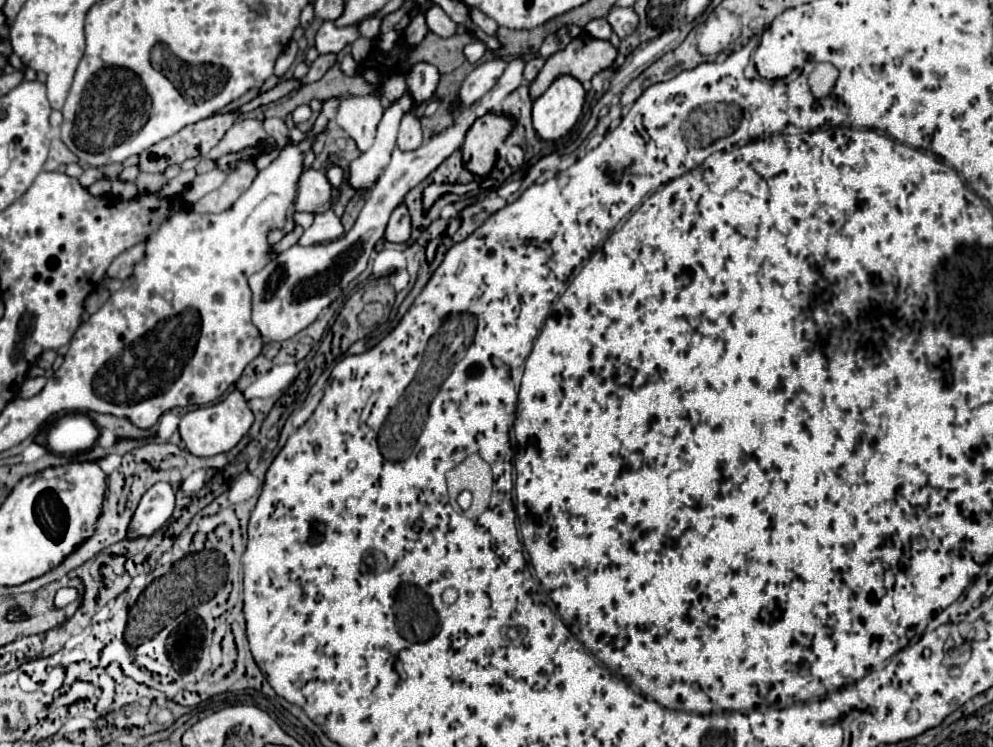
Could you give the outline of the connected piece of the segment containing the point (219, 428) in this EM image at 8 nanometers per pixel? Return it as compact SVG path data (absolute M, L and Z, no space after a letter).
M233 390L225 400L213 404L213 406L205 406L205 408L197 408L187 412L181 418L179 424L179 434L181 440L185 444L185 448L195 454L195 456L215 456L215 454L223 454L229 452L251 428L253 424L253 412L249 410L243 394L239 390Z

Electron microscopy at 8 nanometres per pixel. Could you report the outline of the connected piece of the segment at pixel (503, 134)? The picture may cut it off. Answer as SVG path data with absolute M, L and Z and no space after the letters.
M487 114L487 118L479 118L479 122L475 122L475 126L471 126L467 132L467 138L461 146L463 162L479 180L489 175L499 146L503 146L503 138L507 138L511 126L511 118Z

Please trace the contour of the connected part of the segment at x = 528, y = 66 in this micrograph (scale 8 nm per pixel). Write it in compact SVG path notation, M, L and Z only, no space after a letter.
M533 58L533 60L529 60L529 62L525 62L525 70L523 70L523 78L527 80L527 82L531 82L535 76L537 76L537 72L541 70L541 66L543 66L543 58Z

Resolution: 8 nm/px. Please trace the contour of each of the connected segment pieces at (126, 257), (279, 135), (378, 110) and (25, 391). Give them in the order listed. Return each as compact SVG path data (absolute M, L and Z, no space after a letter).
M137 244L137 246L133 246L133 248L125 250L123 254L119 254L119 256L111 262L111 266L109 266L109 270L107 270L107 276L109 276L109 278L127 280L127 278L131 276L133 266L143 258L143 254L145 254L145 244Z
M265 118L263 120L263 128L277 142L281 142L281 146L285 146L289 142L289 128L287 128L287 124L281 118Z
M341 96L335 124L341 126L367 152L375 140L377 124L383 118L383 106L377 96Z
M37 376L37 378L27 378L27 380L23 382L21 390L19 390L19 396L21 396L21 398L31 398L31 396L39 394L39 392L43 390L45 382L47 382L47 380L45 380L43 376Z

